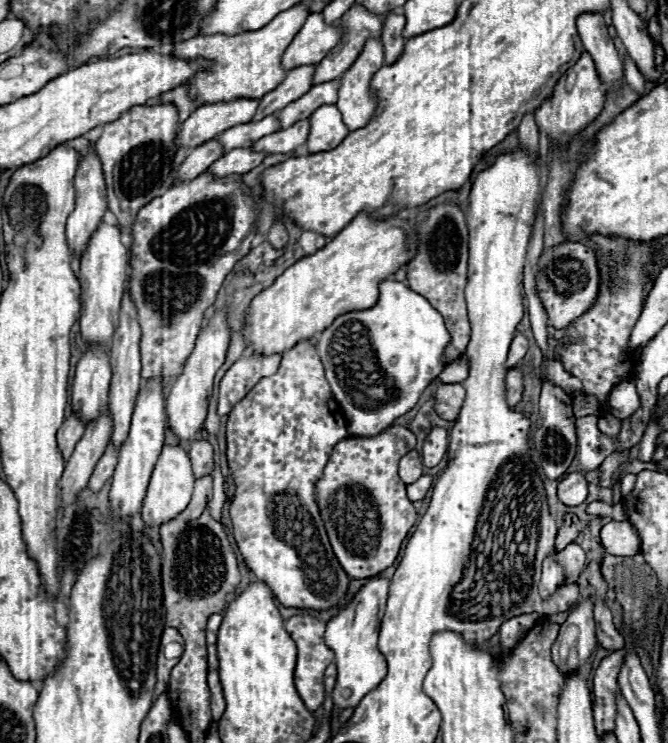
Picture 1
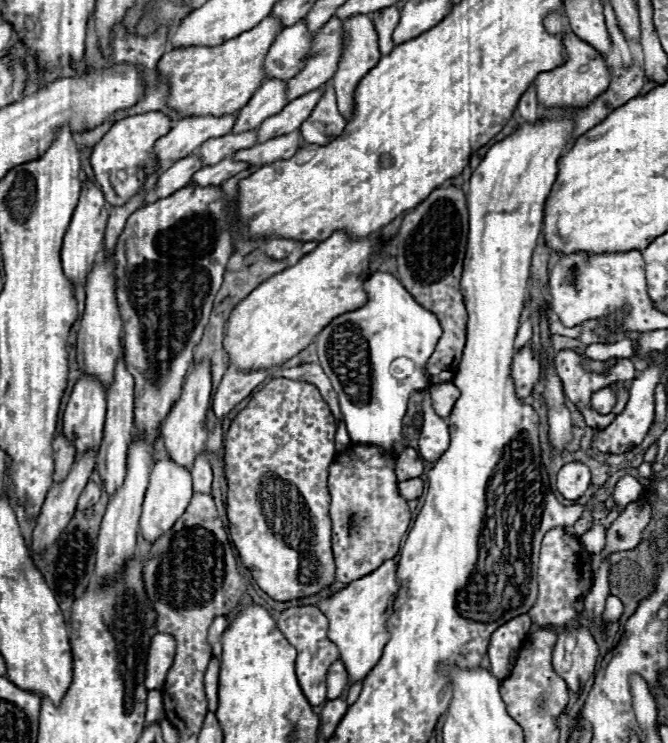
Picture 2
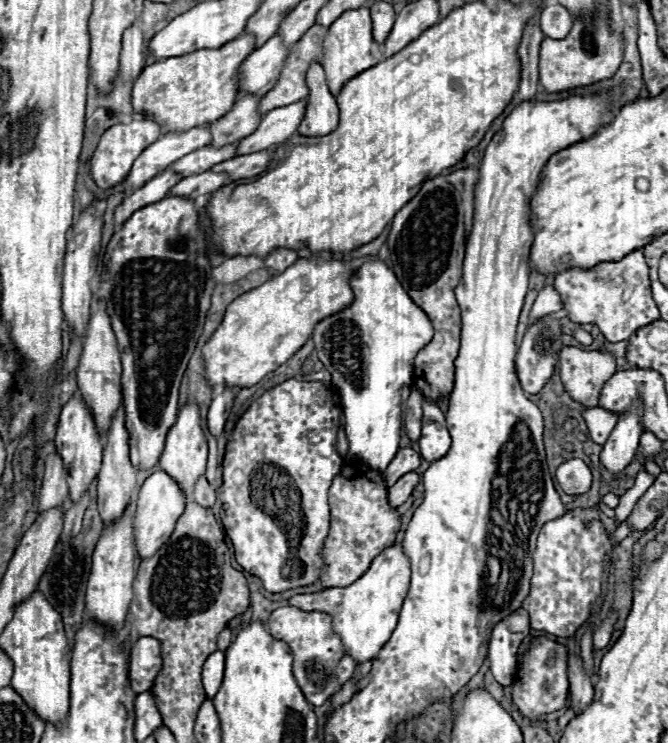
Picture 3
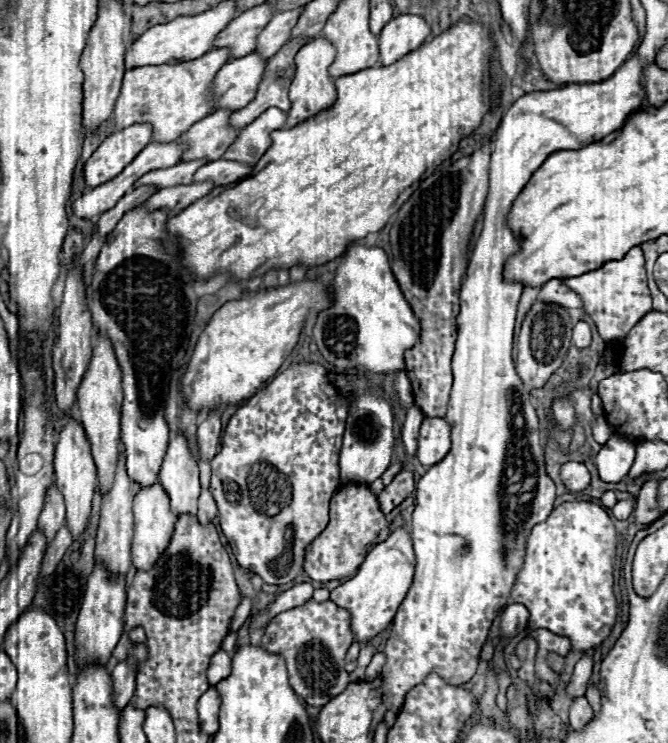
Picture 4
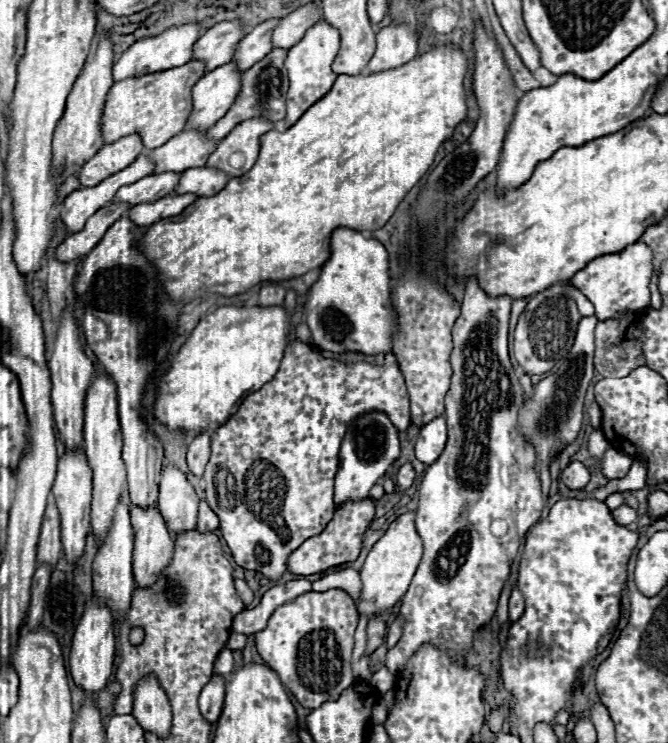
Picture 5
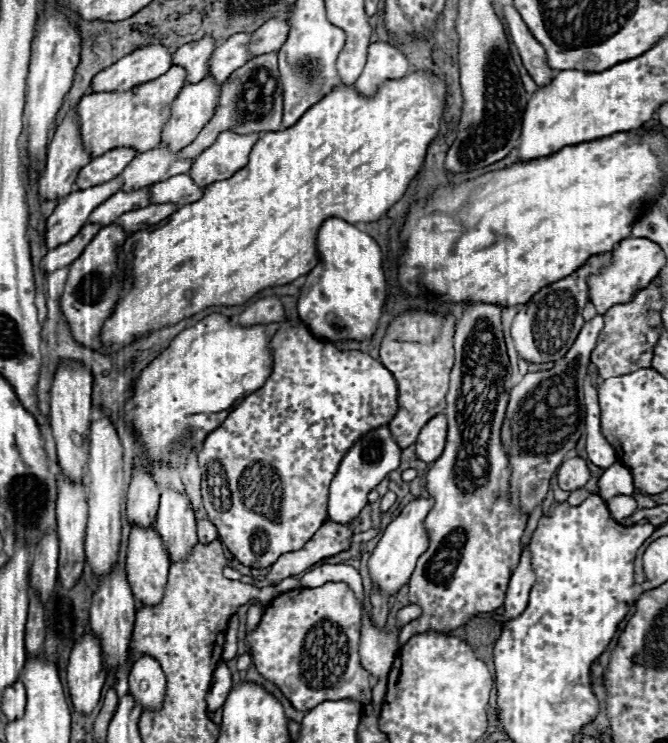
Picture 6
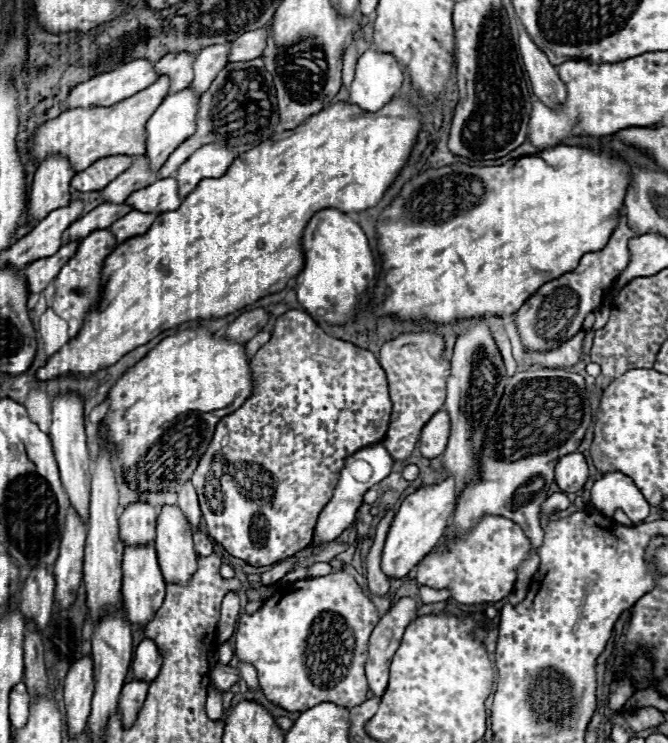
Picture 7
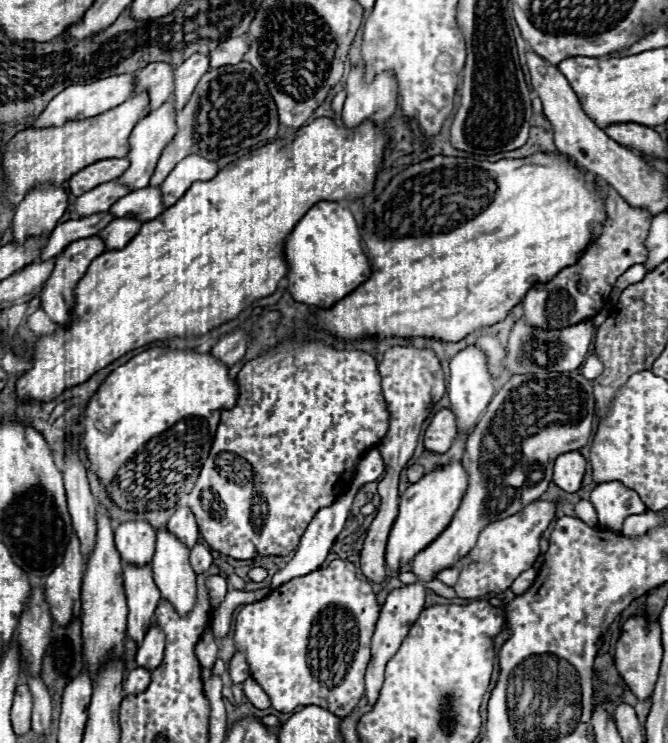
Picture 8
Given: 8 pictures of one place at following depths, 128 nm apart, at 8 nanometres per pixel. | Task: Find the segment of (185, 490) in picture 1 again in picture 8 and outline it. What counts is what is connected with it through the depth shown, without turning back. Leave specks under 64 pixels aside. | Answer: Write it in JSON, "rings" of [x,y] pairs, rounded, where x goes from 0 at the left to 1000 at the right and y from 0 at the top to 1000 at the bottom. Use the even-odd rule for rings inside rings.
{"rings":[[[189,762],[186,764],[186,794],[192,808],[192,859],[213,867],[219,848],[228,840],[240,794],[231,786],[225,762]]]}

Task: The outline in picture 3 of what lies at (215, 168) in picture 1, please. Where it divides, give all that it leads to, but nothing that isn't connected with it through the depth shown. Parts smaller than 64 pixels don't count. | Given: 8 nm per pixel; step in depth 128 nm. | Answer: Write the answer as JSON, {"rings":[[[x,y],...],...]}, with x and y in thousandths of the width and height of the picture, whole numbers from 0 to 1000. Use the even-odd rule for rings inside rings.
{"rings":[[[311,229],[305,234],[269,242],[263,250],[257,250],[251,256],[249,264],[269,264],[269,266],[290,269],[296,264],[305,264],[305,261],[314,261],[314,258],[332,253],[338,248],[338,242],[341,242],[338,234],[332,234],[332,231],[314,231]]]}

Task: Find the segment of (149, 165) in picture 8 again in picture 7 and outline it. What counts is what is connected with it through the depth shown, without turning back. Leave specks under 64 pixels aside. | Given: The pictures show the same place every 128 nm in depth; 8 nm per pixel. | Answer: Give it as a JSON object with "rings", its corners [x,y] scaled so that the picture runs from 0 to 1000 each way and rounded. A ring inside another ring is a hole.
{"rings":[[[284,118],[269,121],[243,135],[243,140],[234,145],[234,151],[225,156],[225,162],[216,170],[219,172],[219,207],[216,210],[222,213],[225,229],[237,229],[243,218],[249,218],[249,213],[254,210],[254,202],[260,202],[266,191],[275,191],[284,180],[290,180],[293,148],[296,148],[296,129],[290,129]]]}

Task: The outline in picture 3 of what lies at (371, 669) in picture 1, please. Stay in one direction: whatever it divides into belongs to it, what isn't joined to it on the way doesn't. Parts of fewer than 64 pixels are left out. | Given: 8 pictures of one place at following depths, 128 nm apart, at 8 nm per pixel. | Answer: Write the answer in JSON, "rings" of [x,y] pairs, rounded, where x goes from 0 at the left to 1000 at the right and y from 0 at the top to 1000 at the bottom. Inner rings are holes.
{"rings":[[[587,732],[569,743],[554,764],[530,786],[515,791],[488,791],[479,799],[443,799],[431,808],[431,816],[449,821],[482,821],[500,832],[500,848],[506,848],[521,880],[536,891],[557,888],[569,872],[581,864],[596,837],[596,821],[614,789],[614,754],[599,732]]]}

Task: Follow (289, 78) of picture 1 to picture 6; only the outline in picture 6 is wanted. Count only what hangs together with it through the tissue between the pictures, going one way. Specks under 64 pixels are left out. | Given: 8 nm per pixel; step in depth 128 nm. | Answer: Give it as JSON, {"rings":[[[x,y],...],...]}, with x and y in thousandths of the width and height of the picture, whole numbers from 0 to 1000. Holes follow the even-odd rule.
{"rings":[[[231,199],[207,207],[183,231],[183,258],[225,250],[225,245],[243,245],[260,234],[278,234],[287,215],[266,215],[260,205],[249,199]]]}

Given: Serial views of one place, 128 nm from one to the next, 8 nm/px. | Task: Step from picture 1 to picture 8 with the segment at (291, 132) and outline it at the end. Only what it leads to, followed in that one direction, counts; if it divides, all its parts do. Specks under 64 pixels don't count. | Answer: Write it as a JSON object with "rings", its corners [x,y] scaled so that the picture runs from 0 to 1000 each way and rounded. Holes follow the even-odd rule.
{"rings":[[[213,253],[213,256],[201,256],[189,264],[183,264],[177,272],[171,272],[165,277],[165,288],[171,288],[174,293],[201,293],[207,299],[222,299],[225,293],[234,293],[237,288],[243,288],[243,283],[249,283],[243,277],[243,264],[240,264],[240,253]]]}

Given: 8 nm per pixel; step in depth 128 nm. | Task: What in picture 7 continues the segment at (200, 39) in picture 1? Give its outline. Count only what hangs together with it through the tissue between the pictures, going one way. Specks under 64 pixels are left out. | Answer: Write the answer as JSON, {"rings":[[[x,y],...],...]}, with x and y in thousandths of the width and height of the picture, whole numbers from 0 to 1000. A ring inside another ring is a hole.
{"rings":[[[240,102],[222,118],[210,121],[207,127],[171,143],[99,148],[87,159],[78,159],[54,172],[54,178],[39,191],[39,205],[54,215],[54,221],[63,221],[78,207],[90,207],[108,221],[114,231],[126,229],[129,223],[135,223],[135,218],[144,218],[147,213],[159,213],[159,207],[210,210],[219,205],[219,197],[213,191],[213,186],[219,186],[216,180],[219,159],[225,159],[225,153],[231,153],[231,148],[243,140],[243,135],[251,127],[251,118],[254,118],[254,105]]]}

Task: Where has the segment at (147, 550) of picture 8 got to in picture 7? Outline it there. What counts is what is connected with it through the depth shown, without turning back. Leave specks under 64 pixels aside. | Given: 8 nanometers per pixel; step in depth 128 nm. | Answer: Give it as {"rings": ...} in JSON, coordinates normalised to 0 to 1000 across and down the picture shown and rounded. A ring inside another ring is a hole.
{"rings":[[[207,673],[180,694],[180,727],[189,735],[231,735],[234,686]]]}

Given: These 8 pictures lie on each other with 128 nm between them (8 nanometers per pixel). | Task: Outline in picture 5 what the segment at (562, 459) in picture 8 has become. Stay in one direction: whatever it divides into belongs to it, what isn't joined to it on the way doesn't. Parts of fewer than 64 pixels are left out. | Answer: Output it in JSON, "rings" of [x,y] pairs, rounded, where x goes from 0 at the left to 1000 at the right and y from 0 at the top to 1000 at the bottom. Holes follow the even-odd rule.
{"rings":[[[853,622],[841,638],[838,638],[838,646],[853,657],[853,659],[871,659],[880,646],[883,646],[883,635],[880,630],[871,624],[871,622]]]}

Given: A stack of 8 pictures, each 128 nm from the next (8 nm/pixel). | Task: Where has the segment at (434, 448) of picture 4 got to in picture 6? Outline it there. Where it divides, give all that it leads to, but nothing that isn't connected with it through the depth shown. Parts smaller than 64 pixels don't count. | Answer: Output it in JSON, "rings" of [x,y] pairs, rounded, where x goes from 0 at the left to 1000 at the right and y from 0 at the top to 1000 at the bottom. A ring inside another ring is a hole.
{"rings":[[[656,557],[632,576],[623,592],[626,616],[635,622],[650,622],[662,611],[665,595],[668,595],[668,560]]]}

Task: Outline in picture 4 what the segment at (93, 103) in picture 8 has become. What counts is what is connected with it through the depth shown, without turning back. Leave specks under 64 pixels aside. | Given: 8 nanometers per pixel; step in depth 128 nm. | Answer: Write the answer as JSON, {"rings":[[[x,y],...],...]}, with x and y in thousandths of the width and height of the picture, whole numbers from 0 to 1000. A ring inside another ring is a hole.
{"rings":[[[329,3],[320,13],[311,13],[293,22],[269,22],[251,32],[228,35],[198,62],[192,62],[186,73],[186,89],[189,94],[198,94],[198,92],[213,92],[213,89],[266,86],[266,83],[299,78],[317,65],[317,57],[326,48],[326,40],[335,40],[344,24],[353,24],[353,19],[356,16],[353,16],[350,3]]]}

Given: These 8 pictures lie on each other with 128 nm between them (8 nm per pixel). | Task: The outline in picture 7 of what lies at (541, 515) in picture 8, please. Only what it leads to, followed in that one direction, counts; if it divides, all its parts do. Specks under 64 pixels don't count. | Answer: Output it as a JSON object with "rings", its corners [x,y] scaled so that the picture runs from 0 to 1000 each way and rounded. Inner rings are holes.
{"rings":[[[832,662],[832,665],[826,665],[811,681],[808,681],[808,686],[823,686],[823,694],[829,692],[829,689],[835,689],[835,686],[844,686],[844,684],[850,684],[856,676],[850,673],[850,668],[847,665],[841,665],[841,662]],[[728,694],[704,719],[698,719],[692,729],[668,729],[668,724],[659,727],[653,738],[626,759],[623,783],[656,794],[674,791],[677,805],[692,813],[746,810],[766,797],[775,767],[796,743],[799,735],[778,705],[751,694]]]}

